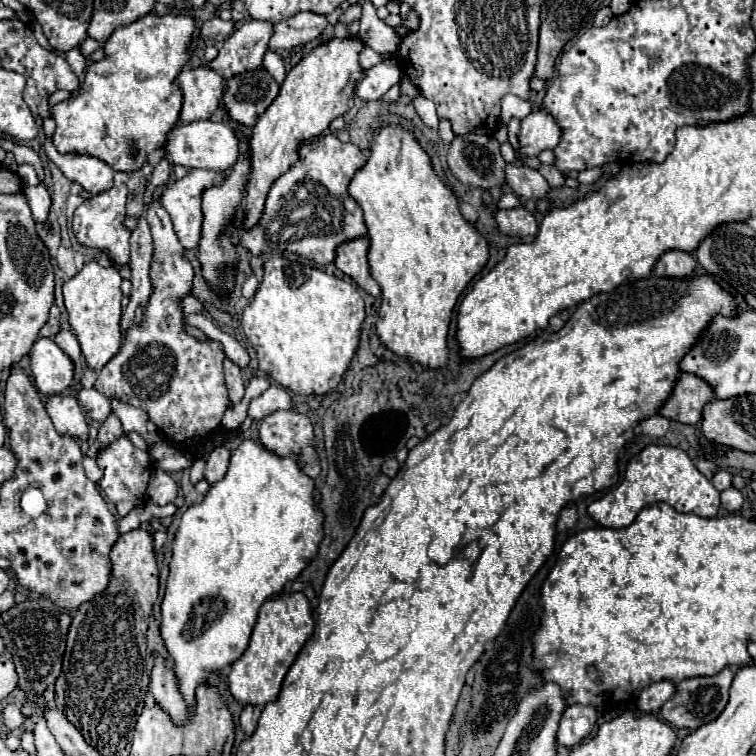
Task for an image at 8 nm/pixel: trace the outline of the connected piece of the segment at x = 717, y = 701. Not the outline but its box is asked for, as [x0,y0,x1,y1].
[660,667,734,731]

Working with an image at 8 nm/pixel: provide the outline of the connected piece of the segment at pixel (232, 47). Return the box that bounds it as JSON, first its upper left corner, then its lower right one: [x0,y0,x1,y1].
[204,19,272,79]

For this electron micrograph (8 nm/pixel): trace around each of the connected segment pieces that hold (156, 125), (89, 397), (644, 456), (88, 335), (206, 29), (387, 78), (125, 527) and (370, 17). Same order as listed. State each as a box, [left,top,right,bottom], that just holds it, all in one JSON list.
[[52,13,194,173],[78,389,112,421],[590,443,720,527],[64,261,122,371],[200,17,234,41],[356,63,400,101],[118,503,176,533],[362,3,400,53]]

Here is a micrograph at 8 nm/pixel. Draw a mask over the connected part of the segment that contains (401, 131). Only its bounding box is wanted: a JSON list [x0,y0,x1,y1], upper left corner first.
[348,125,488,369]

